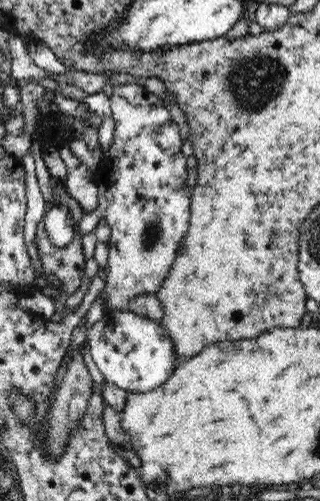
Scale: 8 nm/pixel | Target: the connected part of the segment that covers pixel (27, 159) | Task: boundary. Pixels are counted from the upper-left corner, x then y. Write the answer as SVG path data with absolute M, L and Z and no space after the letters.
M29 150L22 156L22 163L26 174L26 195L27 195L27 210L25 215L24 233L25 244L35 249L37 236L37 225L44 219L46 215L48 202L45 201L41 190L37 184L35 174L35 158Z

